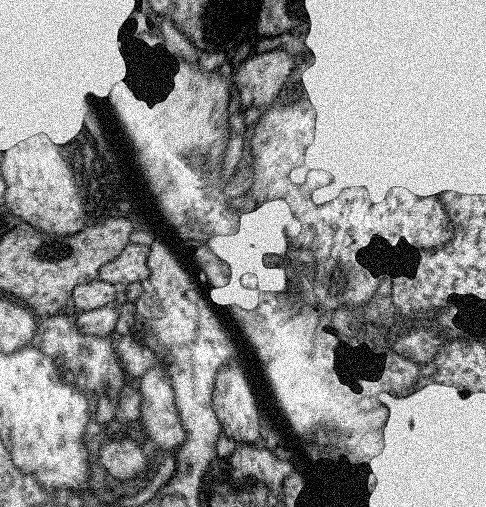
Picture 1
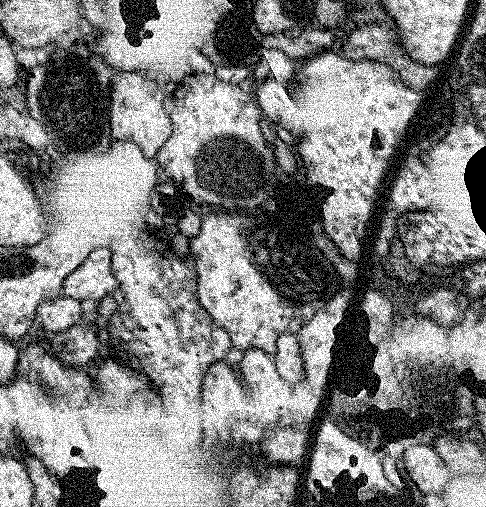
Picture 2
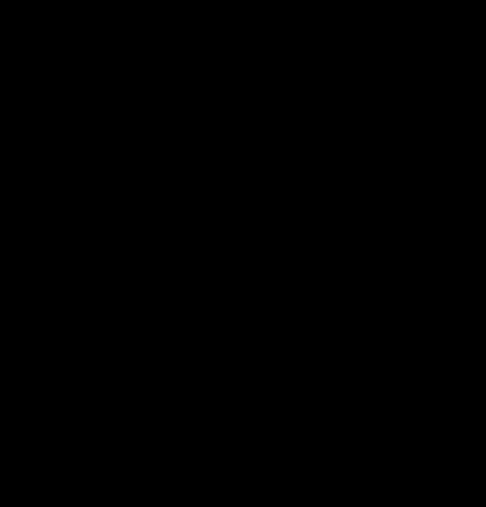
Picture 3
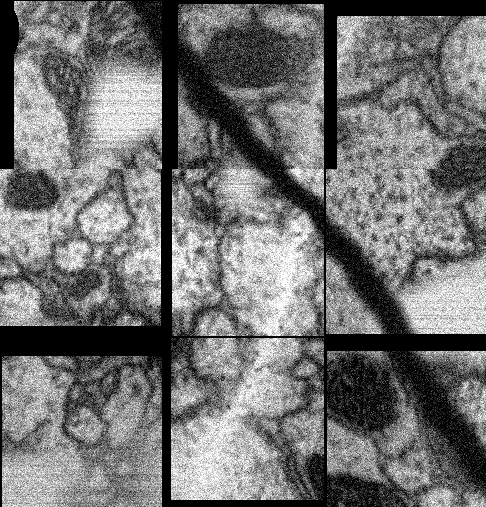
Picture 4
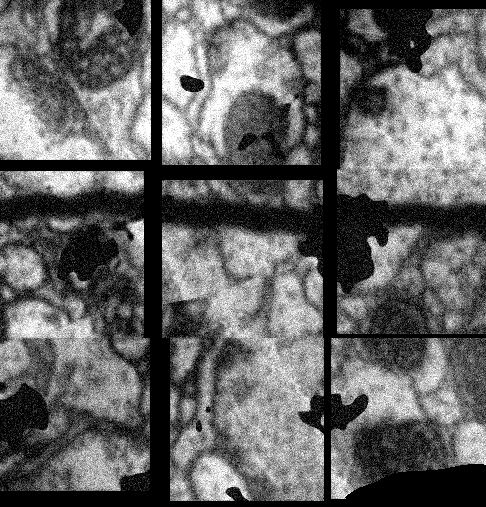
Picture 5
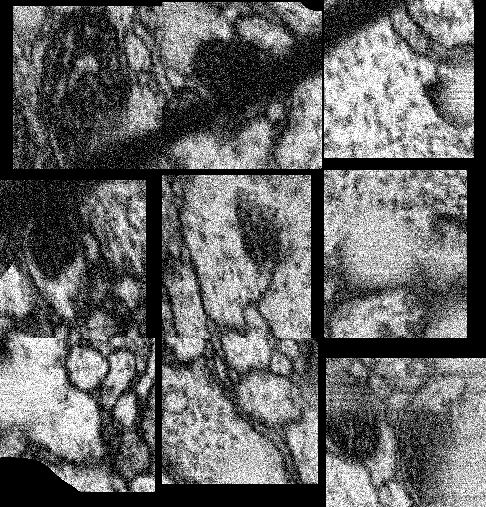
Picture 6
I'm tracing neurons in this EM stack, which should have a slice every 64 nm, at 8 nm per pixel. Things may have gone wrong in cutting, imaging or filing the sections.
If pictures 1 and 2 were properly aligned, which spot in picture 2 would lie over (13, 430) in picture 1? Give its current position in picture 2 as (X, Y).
(46, 447)

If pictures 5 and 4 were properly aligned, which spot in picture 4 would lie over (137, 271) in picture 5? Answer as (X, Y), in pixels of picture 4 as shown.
(133, 308)

